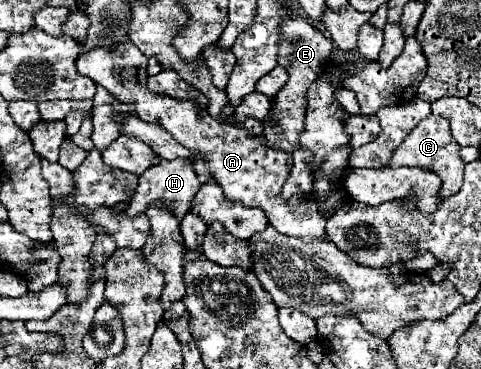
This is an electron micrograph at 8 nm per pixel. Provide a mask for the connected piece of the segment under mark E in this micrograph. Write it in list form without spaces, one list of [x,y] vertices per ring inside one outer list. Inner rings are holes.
[[[291,16],[289,20],[285,20],[285,28],[281,28],[281,32],[285,32],[285,40],[281,40],[281,48],[279,48],[279,66],[287,68],[289,72],[289,80],[285,84],[285,88],[281,88],[281,92],[275,96],[275,104],[273,104],[273,114],[279,116],[279,124],[277,126],[265,126],[265,140],[267,146],[273,150],[283,150],[289,156],[289,166],[293,166],[293,152],[299,148],[299,134],[303,132],[303,118],[305,118],[305,96],[309,86],[317,80],[317,76],[327,68],[327,58],[333,50],[331,40],[325,38],[323,32],[319,32],[317,28],[313,28],[311,24],[307,24],[307,20],[303,16]]]

